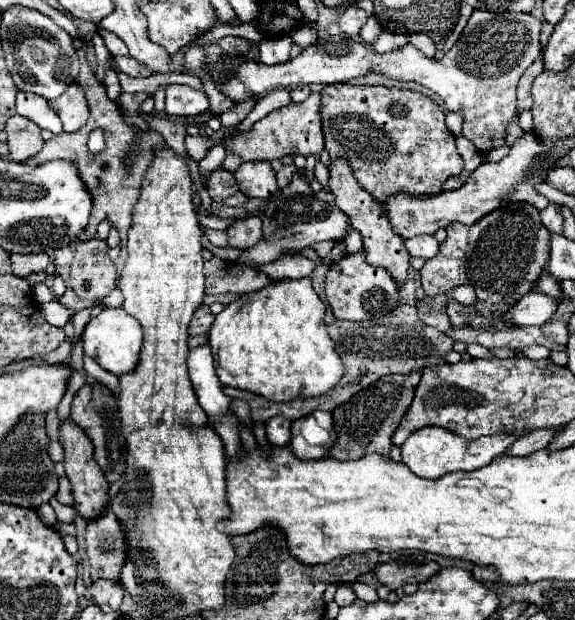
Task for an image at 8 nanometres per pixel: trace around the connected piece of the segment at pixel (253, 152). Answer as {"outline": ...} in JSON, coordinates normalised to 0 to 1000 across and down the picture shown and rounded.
{"outline":[[[541,150],[527,166],[506,166],[485,179],[468,182],[454,195],[447,195],[433,211],[412,215],[409,221],[391,224],[395,253],[388,260],[388,273],[409,279],[416,269],[416,256],[423,260],[475,260],[496,250],[523,247],[523,250],[555,250],[562,244],[562,208],[555,195],[558,176],[558,150]]]}

